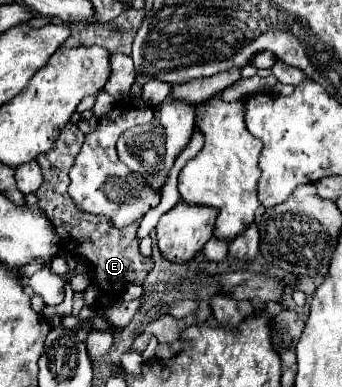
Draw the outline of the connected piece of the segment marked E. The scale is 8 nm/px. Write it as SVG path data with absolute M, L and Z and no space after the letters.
M67 123L61 129L61 135L57 137L55 145L35 159L43 173L43 183L35 191L35 195L37 195L37 205L47 215L47 219L55 227L57 235L61 237L61 247L69 253L77 253L81 259L85 259L93 267L91 279L99 289L97 305L113 305L117 301L119 293L123 293L123 289L127 285L131 285L131 283L143 285L147 273L153 267L153 261L139 253L139 239L137 239L139 223L117 229L105 215L91 215L91 213L77 209L71 195L67 193L67 187L69 187L67 173L69 173L75 157L81 151L83 137L85 135L77 129L77 125Z

